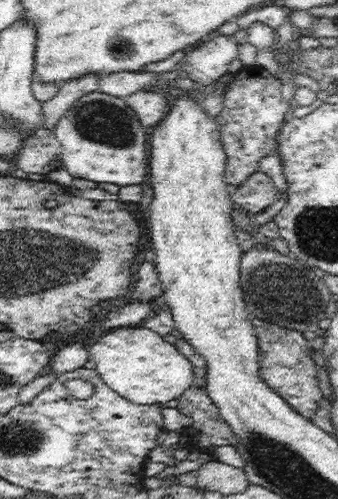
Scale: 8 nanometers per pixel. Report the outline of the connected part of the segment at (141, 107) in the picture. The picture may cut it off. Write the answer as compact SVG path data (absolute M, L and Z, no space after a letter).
M139 90L124 97L143 127L159 123L168 114L170 106L163 93Z

